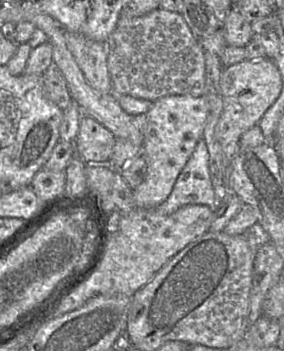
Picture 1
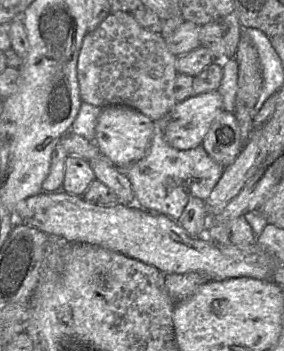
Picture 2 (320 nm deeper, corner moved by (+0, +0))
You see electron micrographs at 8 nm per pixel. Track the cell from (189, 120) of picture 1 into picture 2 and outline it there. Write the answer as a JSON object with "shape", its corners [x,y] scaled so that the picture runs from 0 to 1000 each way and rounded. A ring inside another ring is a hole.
{"shape":[[[447,302],[359,308],[335,362],[331,407],[352,436],[412,476],[444,476],[500,453],[532,410],[542,348],[496,319]]]}

